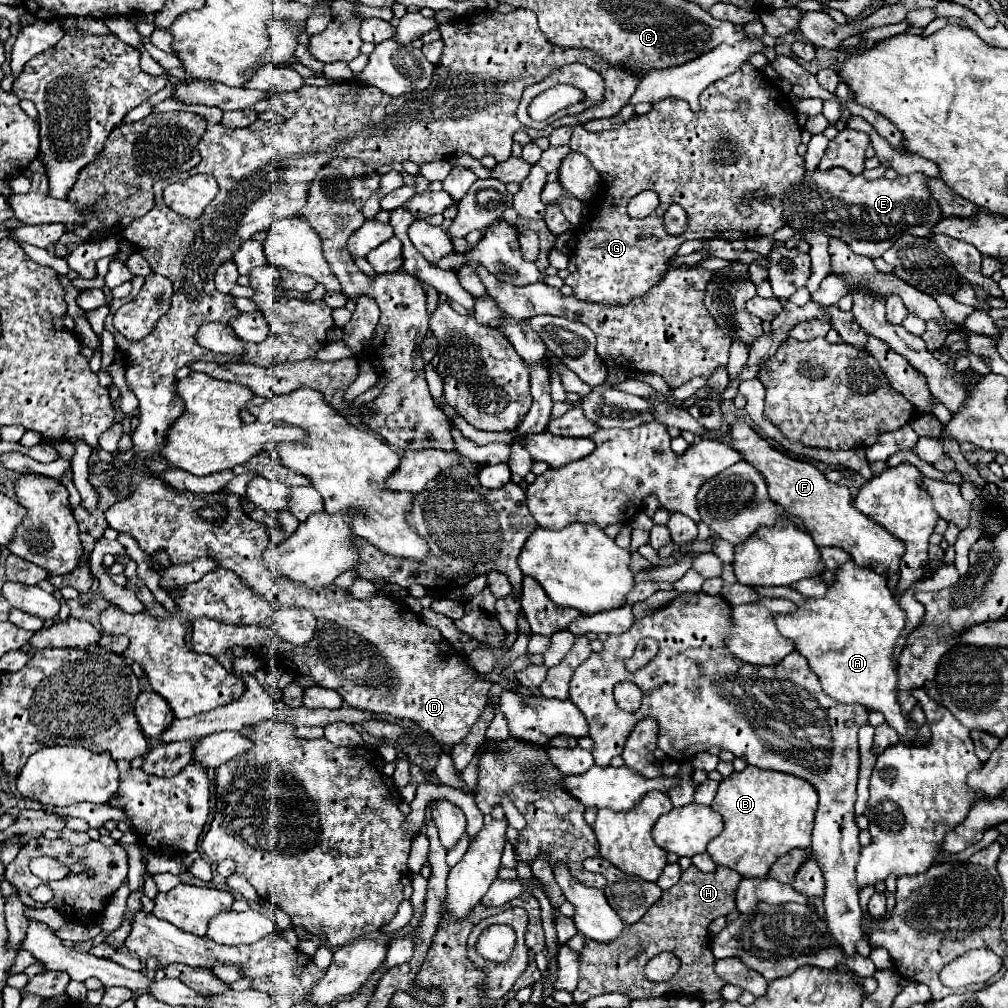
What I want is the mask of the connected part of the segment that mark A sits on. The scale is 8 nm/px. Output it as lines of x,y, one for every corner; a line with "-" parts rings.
848,561
838,567
834,581
822,599
806,599
794,613
776,613
778,631
790,639
820,679
822,691
840,703
860,703
880,711
900,737
914,741
918,727
900,711
896,701
898,671
892,663
894,643
904,627
906,613
886,587
886,575
862,569

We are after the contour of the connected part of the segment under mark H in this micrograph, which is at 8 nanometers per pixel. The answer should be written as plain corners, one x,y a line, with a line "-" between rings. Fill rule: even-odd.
690,865
680,881
662,893
662,899
656,901
648,913
634,925
624,927
622,937
612,943
596,943
586,939
580,951
580,981
574,991
574,1001
584,1003
594,995
620,991
630,999
644,997
662,997
670,991
684,991
672,995
692,995
704,1001
720,999
720,989
724,981
714,973
714,955
710,953
706,929
708,925
722,915
736,911
734,893
742,875
734,869
716,867
714,873
702,873
698,867
-
670,951
682,961
682,969
666,983
652,983
644,977
644,965
650,957

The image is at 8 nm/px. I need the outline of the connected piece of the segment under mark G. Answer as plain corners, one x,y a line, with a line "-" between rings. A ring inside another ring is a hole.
750,63
742,65
742,69
736,69
732,75
728,75
728,77
724,77
724,79
718,79
718,81
714,81
712,85
708,85
708,87
702,91
702,95
700,95
700,111
692,111
690,105
688,105
688,101
666,99
666,101
660,101
660,103
652,105
652,111
650,111
650,113
646,113
646,115
634,115
634,117
630,117
628,121
624,121
620,127
614,127
614,129
606,129
606,131
592,133
592,131
586,131
582,123
576,125
574,131
572,131
570,149
572,149
572,151
578,151
578,153
582,153
582,155
586,155
588,161
594,165
594,169
598,169
602,189
604,189
604,197
600,197
600,203
592,203
592,207
586,211
586,221
582,221
584,225
582,225
582,229
578,229
578,233
576,233
576,243
574,243
572,251
568,253
568,257
576,261
578,271
576,271
574,275
568,275
568,277
564,279
564,283
570,285
570,287
572,287
572,295
578,297
578,299
582,299
582,301
604,303
604,305
622,305
622,303
630,303
634,297
642,297
648,289
652,289
654,285
658,285
658,281
662,281
664,275
668,273
668,267
670,267
672,259
676,257
678,247
680,247
684,241
688,241
688,239
714,239
714,237
718,237
718,239
734,241
734,239
744,239
744,237
752,237
752,235
756,235
756,237
758,237
758,235
772,235
776,229
780,229
780,227
784,225
784,219
782,219
782,211
784,211
784,207
782,207
782,205
784,205
784,203
782,203
782,199
784,199
784,189
788,189
794,181
800,181
800,179
804,177
804,173
806,173
806,169
804,169
804,157
800,157
798,151
796,151
798,145
800,145
800,125
796,123
796,109
794,109
794,105
792,105
792,109
790,109
788,97
782,93
782,99
780,99
780,89
778,89
776,85
772,87
770,81
762,75
762,71
754,69
-
760,187
766,189
768,197
766,197
766,199
756,199
756,201
750,199
748,205
750,205
752,215
748,215
748,217
740,215
740,211
736,209
736,205
742,201
742,197
744,197
746,193
752,193
752,191
756,191
756,189
760,189
-
646,189
652,189
652,191
658,193
660,205
658,205
656,211
654,211
652,215
648,215
646,219
630,219
628,213
624,211
626,205
630,203
630,199
632,199
634,195
638,195
638,193
642,193
642,191
646,191
-
674,203
680,205
680,207
686,211
686,219
688,219
686,231
684,231
682,235
676,235
676,237
668,235
666,229
656,227
656,225
662,225
664,213
666,213
668,207
674,205

